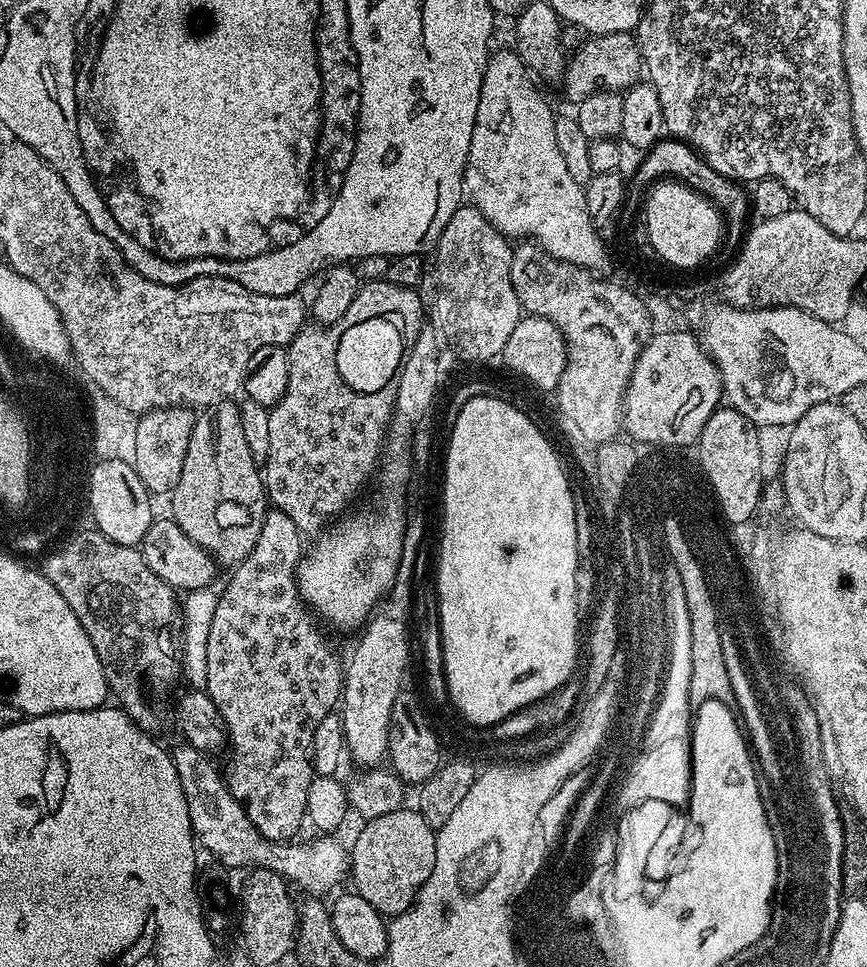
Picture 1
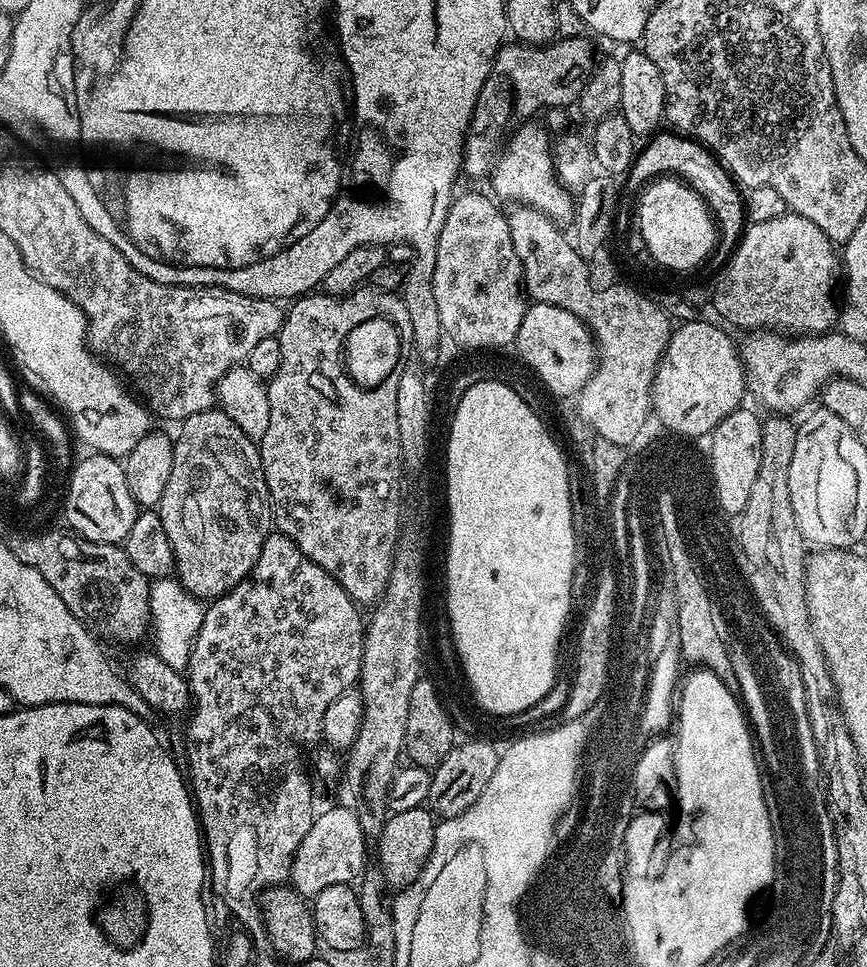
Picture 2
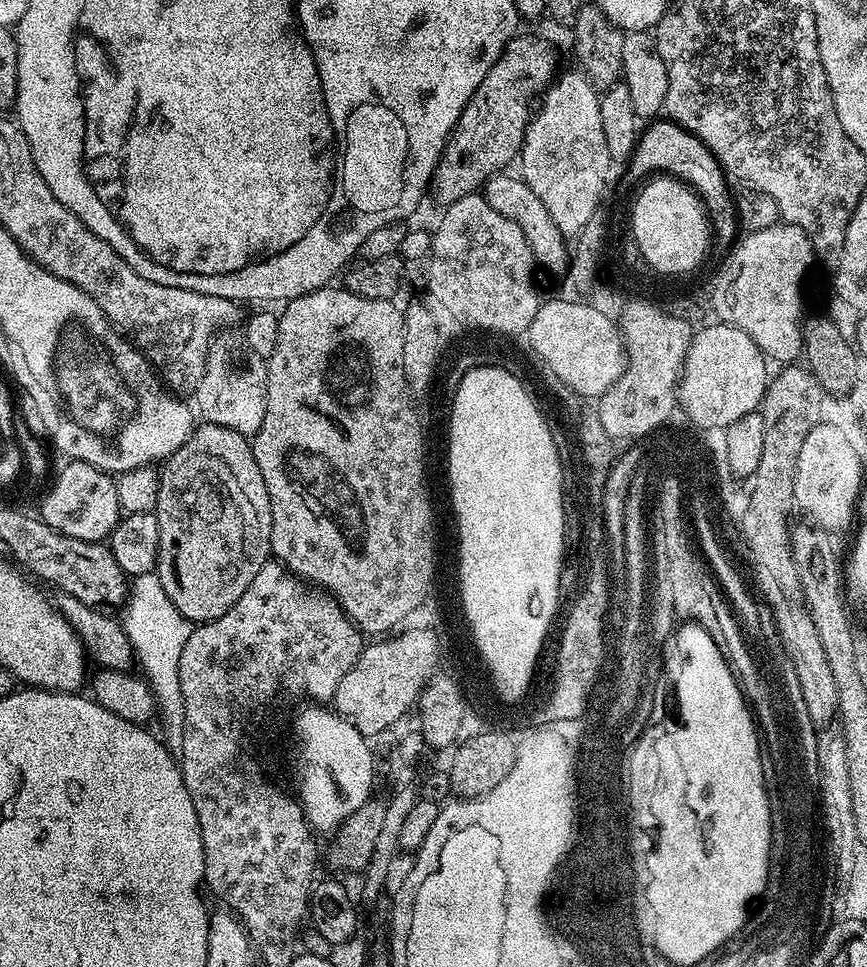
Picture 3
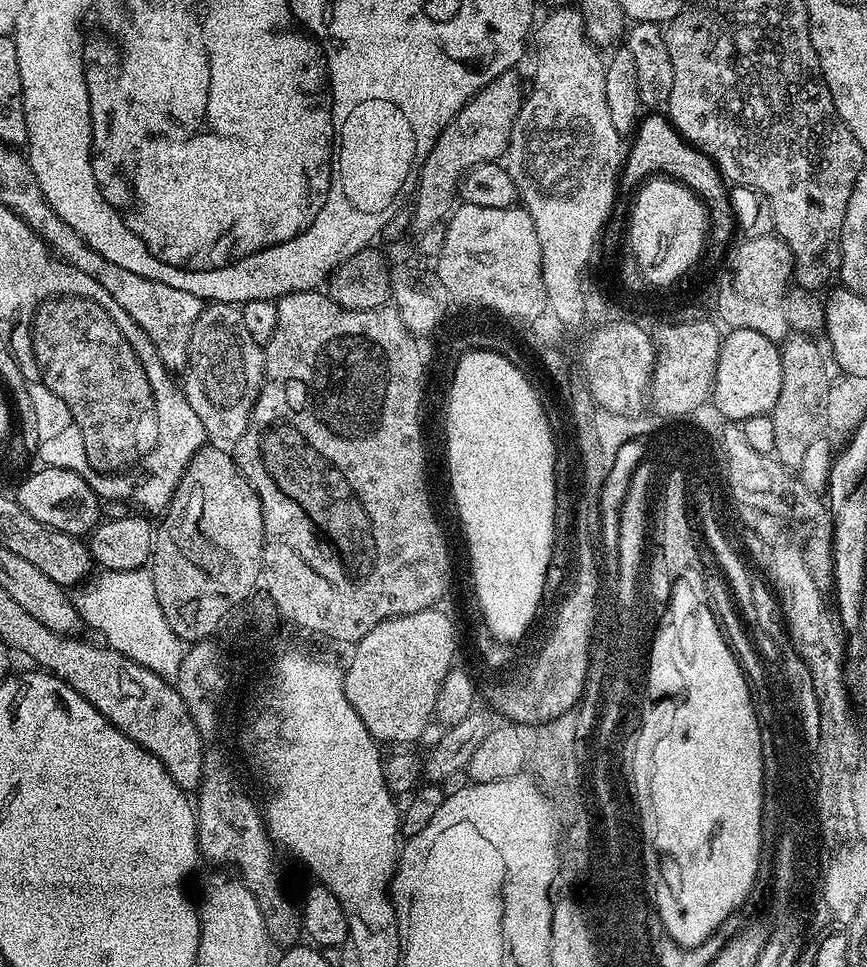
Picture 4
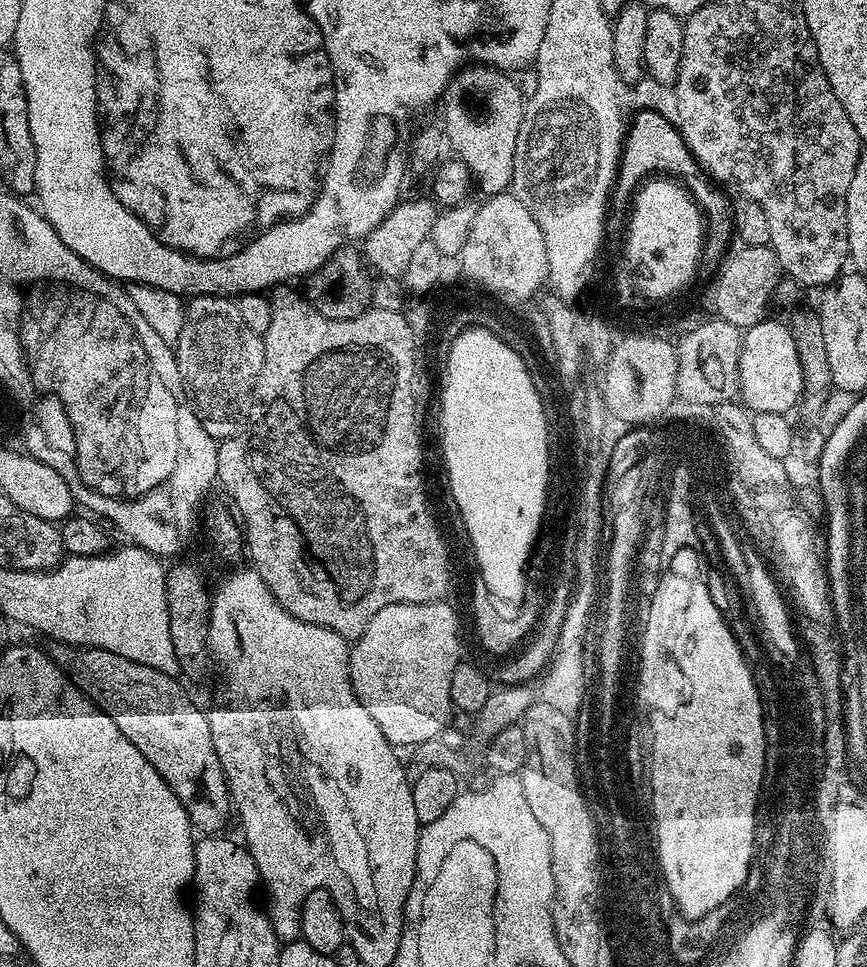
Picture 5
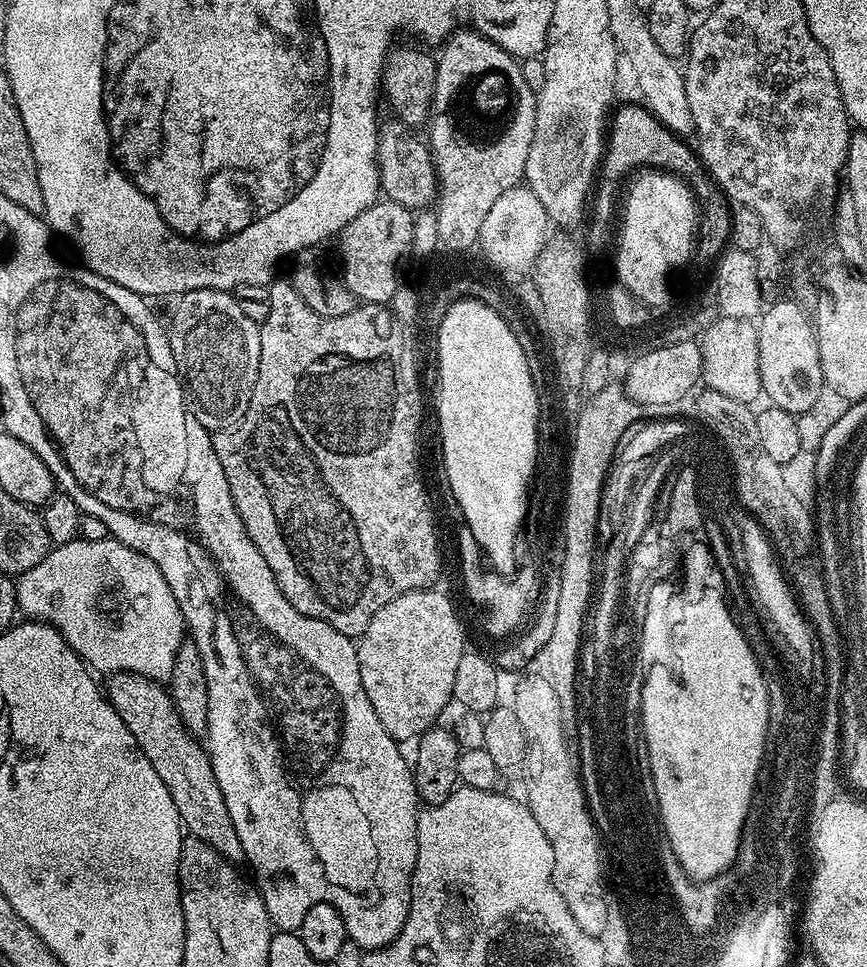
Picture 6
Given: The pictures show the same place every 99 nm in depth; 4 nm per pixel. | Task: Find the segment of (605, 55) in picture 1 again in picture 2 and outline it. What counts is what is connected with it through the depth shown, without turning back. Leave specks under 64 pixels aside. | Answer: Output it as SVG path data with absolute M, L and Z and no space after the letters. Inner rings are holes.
M587 35L566 36L557 38L543 46L534 44L522 44L519 42L508 42L501 47L496 54L496 63L494 65L495 75L505 76L508 84L512 87L512 104L516 107L516 112L520 118L532 118L541 110L550 107L564 107L575 105L580 99L580 92L588 85L593 71L598 63L597 57L592 57L592 44L588 41Z

